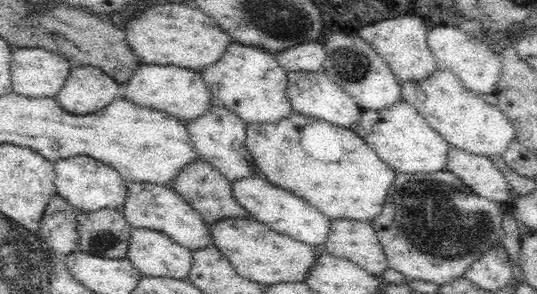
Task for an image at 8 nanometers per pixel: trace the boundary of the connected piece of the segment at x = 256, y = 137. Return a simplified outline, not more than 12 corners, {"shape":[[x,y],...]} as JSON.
{"shape":[[250,123],[261,176],[330,220],[372,222],[396,171],[356,133]]}

